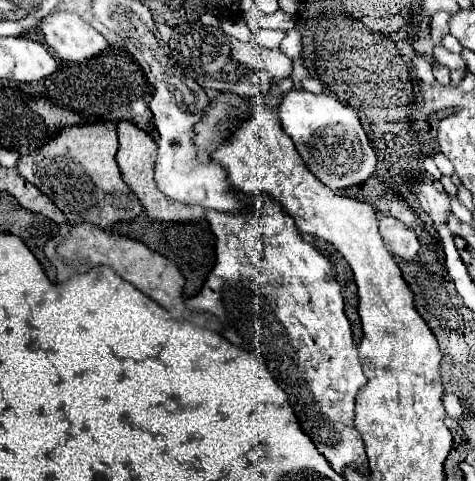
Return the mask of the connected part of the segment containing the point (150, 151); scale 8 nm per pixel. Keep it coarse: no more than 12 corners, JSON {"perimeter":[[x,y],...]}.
{"perimeter":[[117,122],[117,164],[149,218],[187,222],[205,214],[155,184],[157,144]]}

